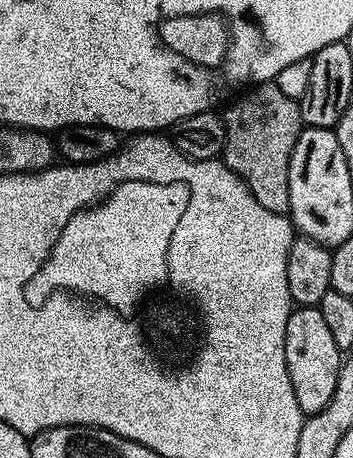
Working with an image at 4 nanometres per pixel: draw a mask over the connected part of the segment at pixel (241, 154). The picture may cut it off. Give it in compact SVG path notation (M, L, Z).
M257 84L242 94L245 95L223 114L227 132L223 160L244 180L263 208L288 215L288 169L291 168L292 150L303 129L298 99L279 92L276 84Z

